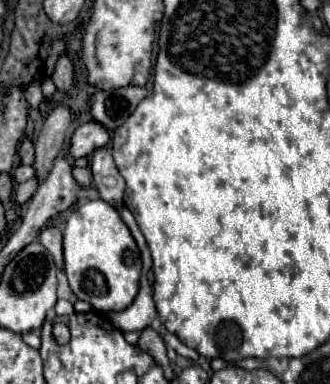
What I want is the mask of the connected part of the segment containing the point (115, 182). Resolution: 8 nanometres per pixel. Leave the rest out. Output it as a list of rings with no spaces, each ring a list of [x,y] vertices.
[[[97,149],[97,153],[93,153],[91,171],[93,171],[93,183],[99,191],[99,197],[117,209],[123,207],[125,181],[117,171],[109,149]]]

